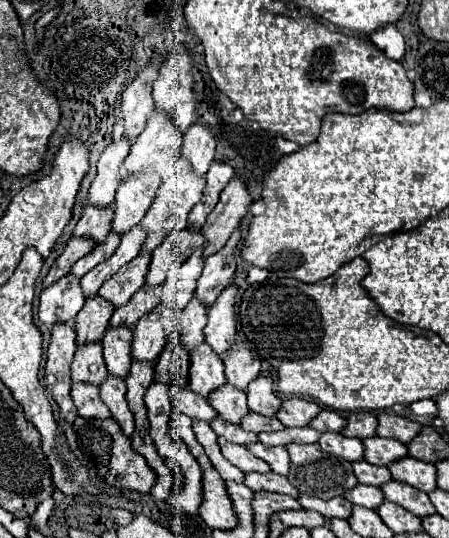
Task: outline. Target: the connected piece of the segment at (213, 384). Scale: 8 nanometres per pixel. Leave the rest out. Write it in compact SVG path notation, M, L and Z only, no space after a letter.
M203 342L197 346L197 350L191 352L191 366L189 366L189 386L195 394L207 398L215 388L223 386L225 374L223 374L223 362L217 354L213 354L213 348Z

